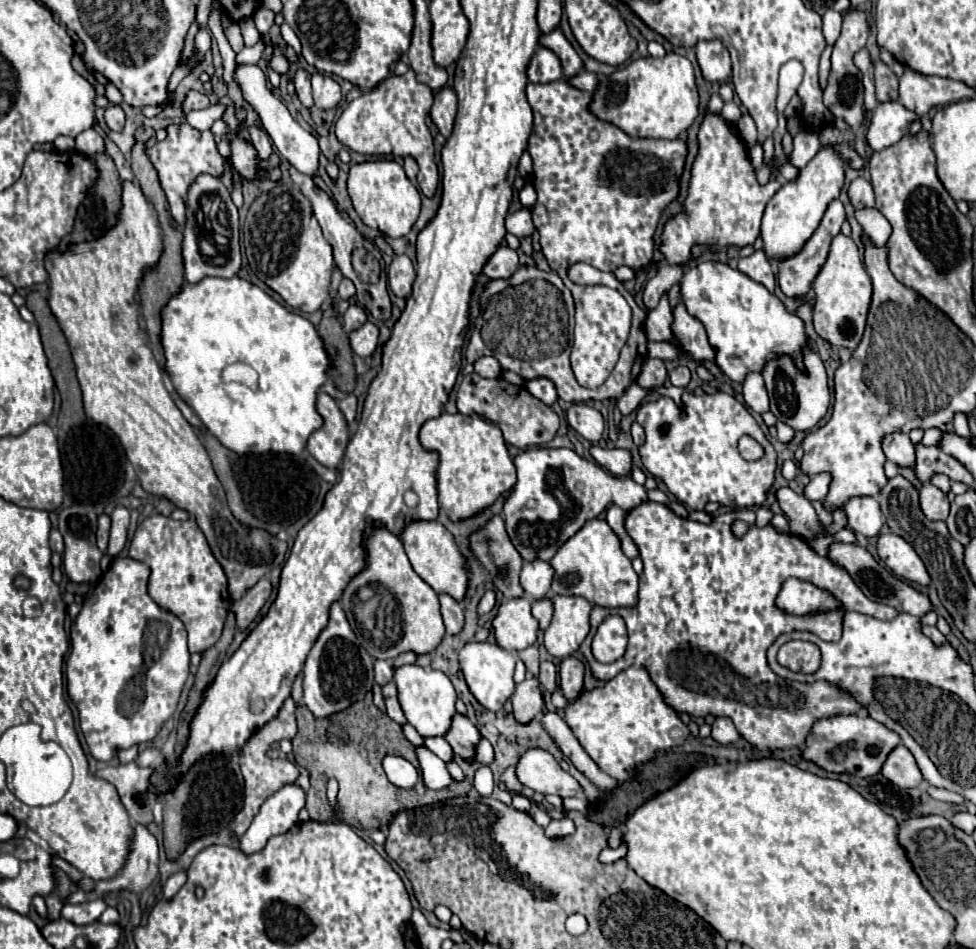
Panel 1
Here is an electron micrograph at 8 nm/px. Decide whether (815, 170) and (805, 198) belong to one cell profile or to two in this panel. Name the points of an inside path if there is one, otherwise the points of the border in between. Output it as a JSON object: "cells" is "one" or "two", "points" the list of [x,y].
{"cells":"one","points":[[808,183]]}

